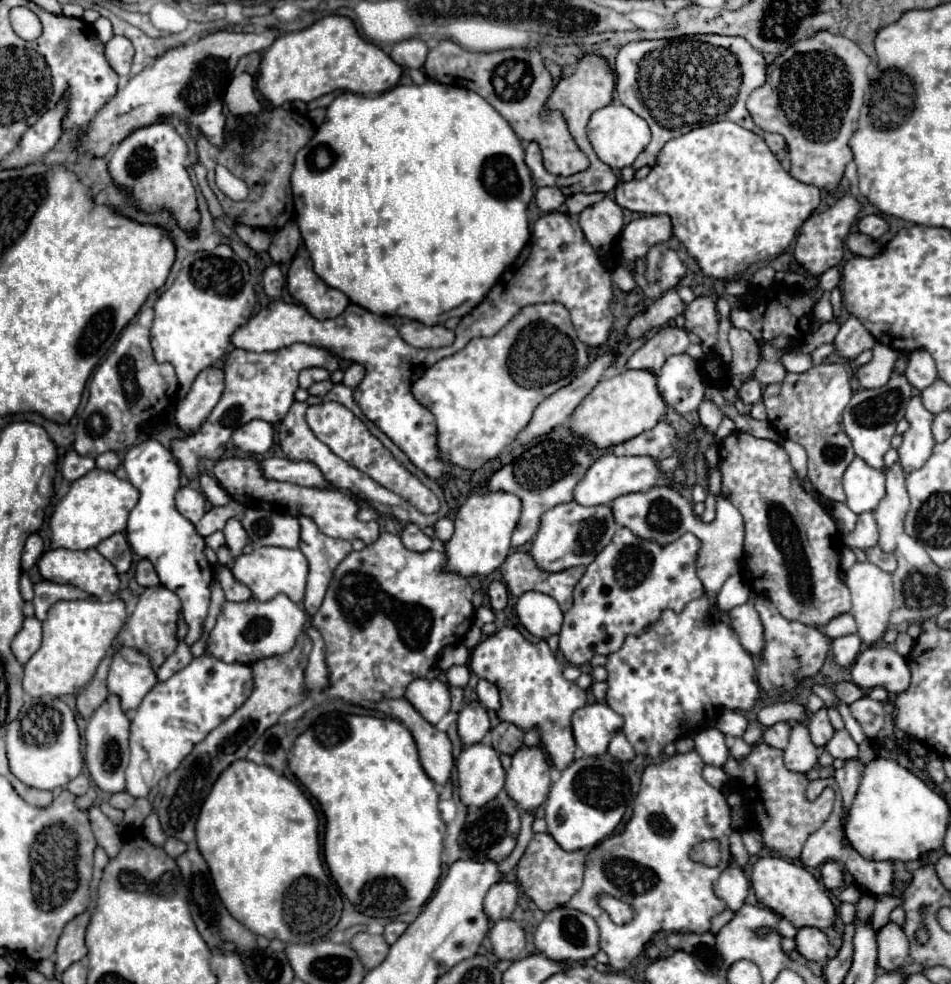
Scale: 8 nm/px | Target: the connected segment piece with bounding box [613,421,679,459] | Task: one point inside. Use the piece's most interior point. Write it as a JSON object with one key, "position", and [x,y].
{"position":[660,442]}

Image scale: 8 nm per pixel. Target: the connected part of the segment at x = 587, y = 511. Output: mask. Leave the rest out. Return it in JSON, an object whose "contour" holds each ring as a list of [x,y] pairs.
{"contour":[[[575,501],[563,503],[541,515],[539,531],[533,537],[529,555],[533,555],[533,561],[537,563],[537,567],[541,567],[541,571],[549,573],[565,571],[577,565],[589,565],[605,549],[605,545],[609,545],[615,531],[617,523],[613,521],[611,509],[607,505],[581,507]]]}

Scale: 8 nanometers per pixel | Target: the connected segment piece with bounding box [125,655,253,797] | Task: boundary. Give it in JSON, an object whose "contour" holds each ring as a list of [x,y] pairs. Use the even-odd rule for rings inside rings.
{"contour":[[[211,655],[195,657],[185,669],[169,681],[155,685],[137,707],[131,719],[129,749],[131,759],[125,771],[127,791],[133,797],[147,797],[151,787],[173,773],[181,759],[205,739],[205,735],[225,721],[245,703],[253,689],[251,667],[241,663],[223,663]]]}

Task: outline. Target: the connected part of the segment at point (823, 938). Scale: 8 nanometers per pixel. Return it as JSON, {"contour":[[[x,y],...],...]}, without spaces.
{"contour":[[[803,927],[795,935],[797,951],[807,959],[807,961],[823,961],[827,959],[829,951],[829,939],[823,931],[815,927]]]}

